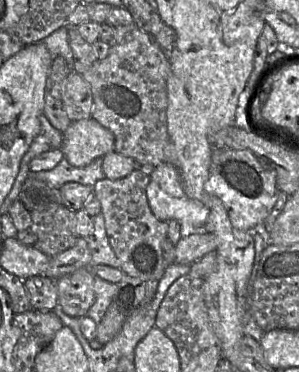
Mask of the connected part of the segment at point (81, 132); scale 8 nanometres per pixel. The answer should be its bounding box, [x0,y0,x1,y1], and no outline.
[61,118,115,167]

